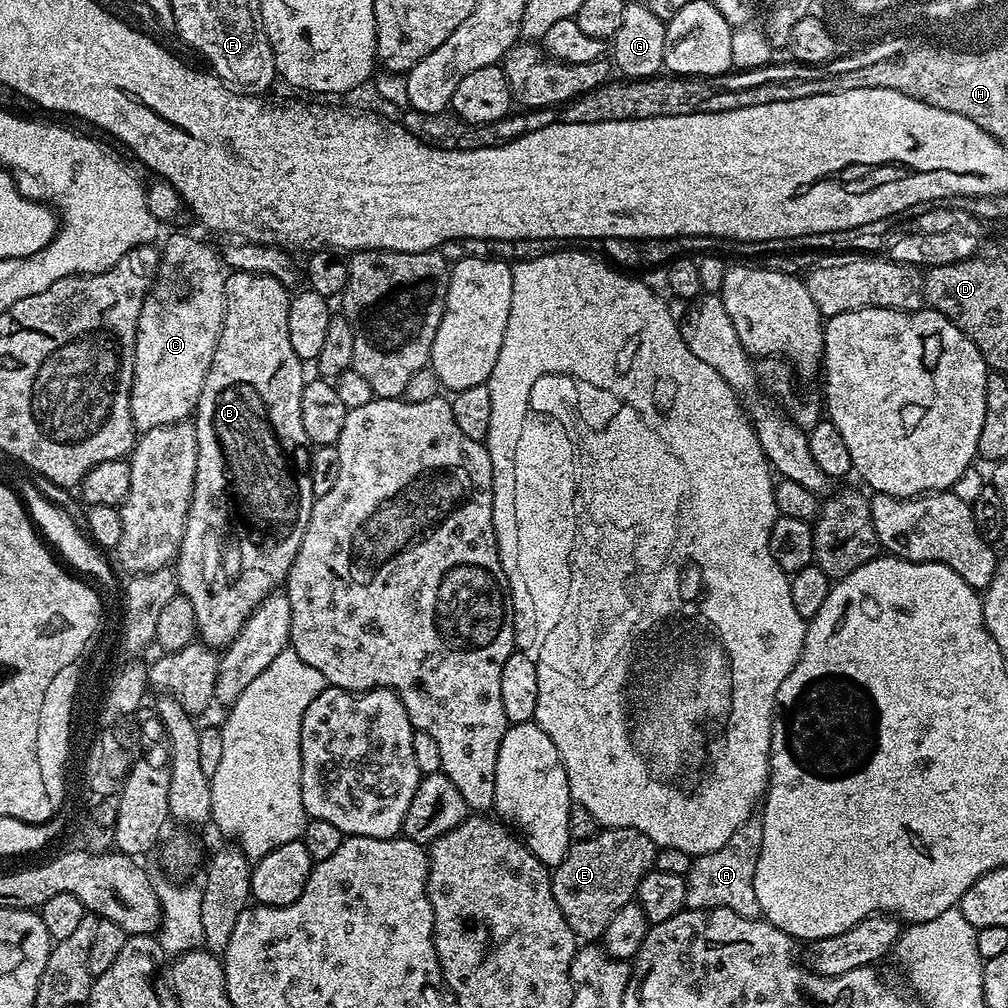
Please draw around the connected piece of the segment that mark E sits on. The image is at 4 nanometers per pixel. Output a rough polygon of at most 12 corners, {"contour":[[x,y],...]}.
{"contour":[[633,828],[569,843],[554,902],[584,942],[633,903],[656,844]]}

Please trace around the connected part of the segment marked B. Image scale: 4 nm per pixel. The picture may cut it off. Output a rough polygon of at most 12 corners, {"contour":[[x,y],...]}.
{"contour":[[232,272],[176,553],[231,644],[313,495],[289,289]]}

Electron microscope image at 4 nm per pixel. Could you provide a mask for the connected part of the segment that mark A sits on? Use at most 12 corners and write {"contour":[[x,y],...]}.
{"contour":[[762,819],[695,857],[689,909],[760,916],[754,870]]}

